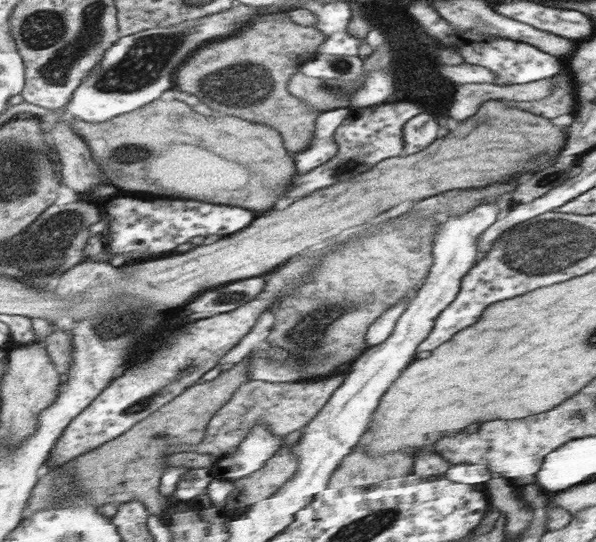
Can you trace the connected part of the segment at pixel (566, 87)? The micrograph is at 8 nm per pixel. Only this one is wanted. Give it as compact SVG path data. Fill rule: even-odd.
M563 66L561 73L553 77L555 86L547 98L535 100L535 102L525 102L522 106L527 106L526 111L539 116L543 115L545 118L557 118L557 116L573 112L573 84L571 84L567 71L571 70Z

